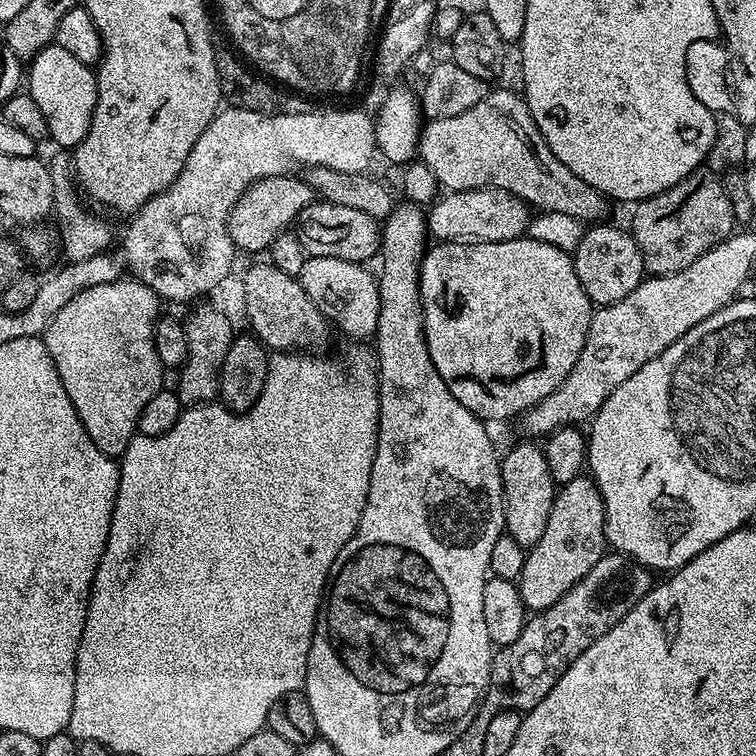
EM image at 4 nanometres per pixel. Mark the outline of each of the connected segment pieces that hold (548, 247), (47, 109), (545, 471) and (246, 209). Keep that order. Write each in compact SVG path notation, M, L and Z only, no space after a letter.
M519 238L512 241L490 241L488 243L440 242L435 245L437 248L429 247L425 251L424 260L420 263L420 297L422 298L422 310L424 311L424 337L426 338L426 346L430 350L430 358L434 362L434 370L438 370L438 374L442 374L442 378L446 382L450 394L454 394L454 398L458 398L458 402L462 402L462 406L466 406L466 410L470 410L475 416L479 416L485 422L491 422L491 420L508 420L511 416L513 418L519 417L538 402L542 402L542 398L554 394L554 390L558 390L558 386L562 386L566 374L570 374L570 370L574 370L574 362L578 362L578 358L584 349L584 343L590 330L594 305L592 299L586 294L586 290L582 290L582 282L578 282L578 274L572 265L572 256L569 253L564 253L556 244L559 243L549 242L544 238Z
M56 43L48 44L37 56L32 57L26 68L26 91L38 102L42 114L46 117L48 140L56 143L60 150L74 150L86 138L96 105L96 73L89 65L78 62L70 50L62 50Z
M536 442L524 443L528 444L516 444L508 453L503 453L500 477L504 483L504 532L527 550L536 545L546 530L558 486L552 480L543 447Z
M296 174L282 176L267 176L257 184L252 184L238 198L238 202L232 208L228 216L229 236L235 247L242 253L260 252L271 249L274 238L278 234L289 231L299 221L302 210L314 202L312 187L307 179L300 180Z

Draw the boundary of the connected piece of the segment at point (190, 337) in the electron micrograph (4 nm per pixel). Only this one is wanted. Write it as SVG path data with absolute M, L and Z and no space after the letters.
M200 302L196 309L189 314L184 324L186 330L186 346L188 357L186 362L178 370L180 376L174 385L176 396L184 406L203 406L211 404L220 395L220 367L226 358L226 350L230 350L234 339L232 324L224 312L211 308L208 304Z

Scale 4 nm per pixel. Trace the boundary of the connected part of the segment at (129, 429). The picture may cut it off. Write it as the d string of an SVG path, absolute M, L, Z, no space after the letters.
M121 278L106 285L92 286L75 295L54 315L42 335L44 348L58 370L62 386L66 386L66 394L70 394L70 402L82 426L86 426L86 434L90 434L94 446L98 446L102 454L113 458L124 455L132 437L137 435L136 423L146 402L165 387L166 369L154 346L156 322L162 316L160 305L162 300L155 290L135 278Z

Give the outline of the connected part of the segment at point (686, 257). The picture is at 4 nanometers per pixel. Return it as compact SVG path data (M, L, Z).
M697 170L692 172L686 178L682 178L682 182L670 186L662 194L652 196L648 200L639 201L639 203L633 207L636 209L632 212L632 225L630 225L630 231L632 237L636 240L638 250L642 254L642 258L644 259L644 270L648 276L669 276L670 274L678 274L678 270L686 270L690 266L690 262L698 262L698 258L702 258L702 254L706 254L706 250L710 250L715 244L720 244L722 241L728 239L729 236L733 235L734 227L732 228L732 224L735 225L737 219L732 209L732 203L728 197L728 192L724 189L724 181L719 175L716 177L714 173L704 171L705 170Z

